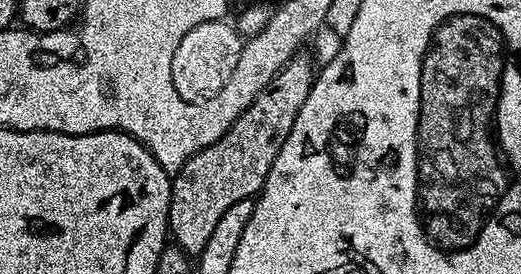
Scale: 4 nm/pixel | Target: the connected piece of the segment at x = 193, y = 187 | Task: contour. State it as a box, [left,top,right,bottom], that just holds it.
[168,54,314,258]

